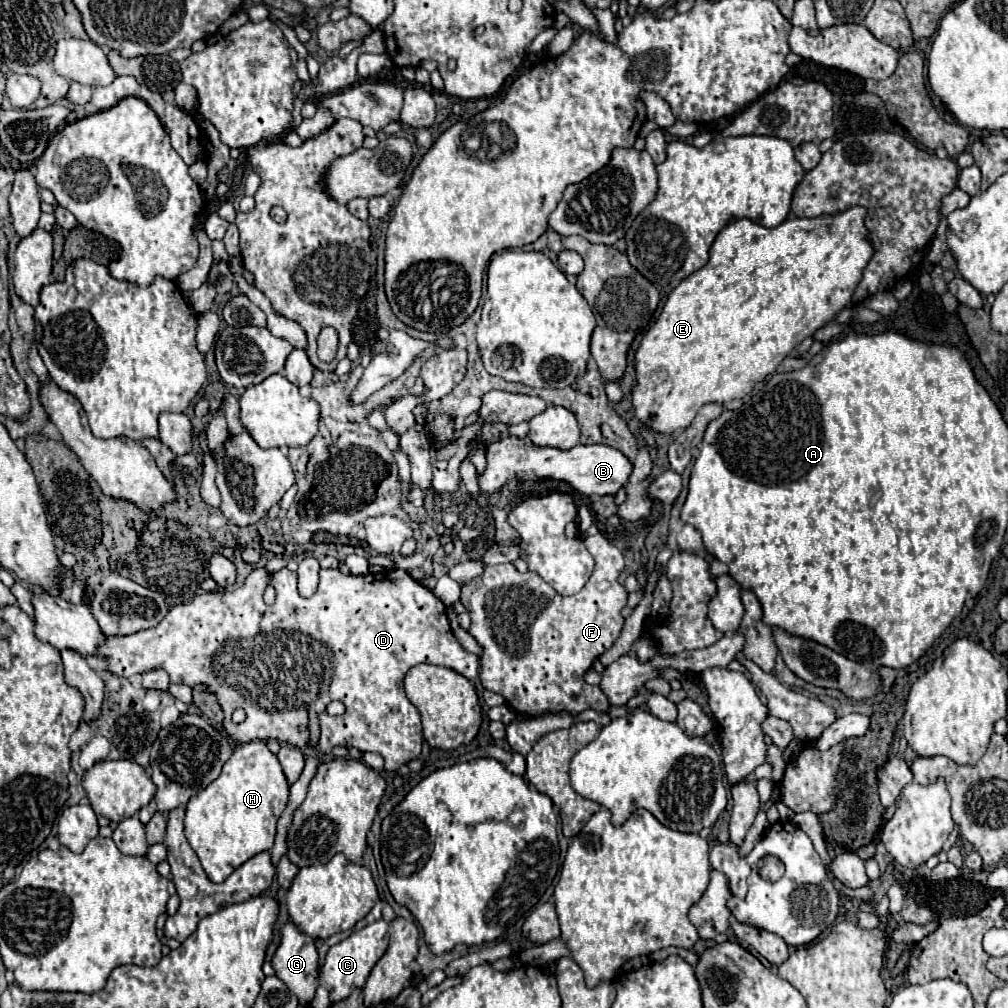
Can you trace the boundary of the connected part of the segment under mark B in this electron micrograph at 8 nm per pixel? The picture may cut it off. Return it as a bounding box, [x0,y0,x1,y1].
[479,437,633,497]

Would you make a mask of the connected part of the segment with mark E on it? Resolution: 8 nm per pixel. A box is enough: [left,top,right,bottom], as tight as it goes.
[633,207,873,433]

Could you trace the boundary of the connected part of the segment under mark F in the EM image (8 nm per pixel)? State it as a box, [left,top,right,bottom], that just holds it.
[461,533,627,717]

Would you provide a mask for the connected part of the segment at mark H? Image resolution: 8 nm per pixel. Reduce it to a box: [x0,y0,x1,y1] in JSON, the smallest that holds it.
[185,741,289,883]

